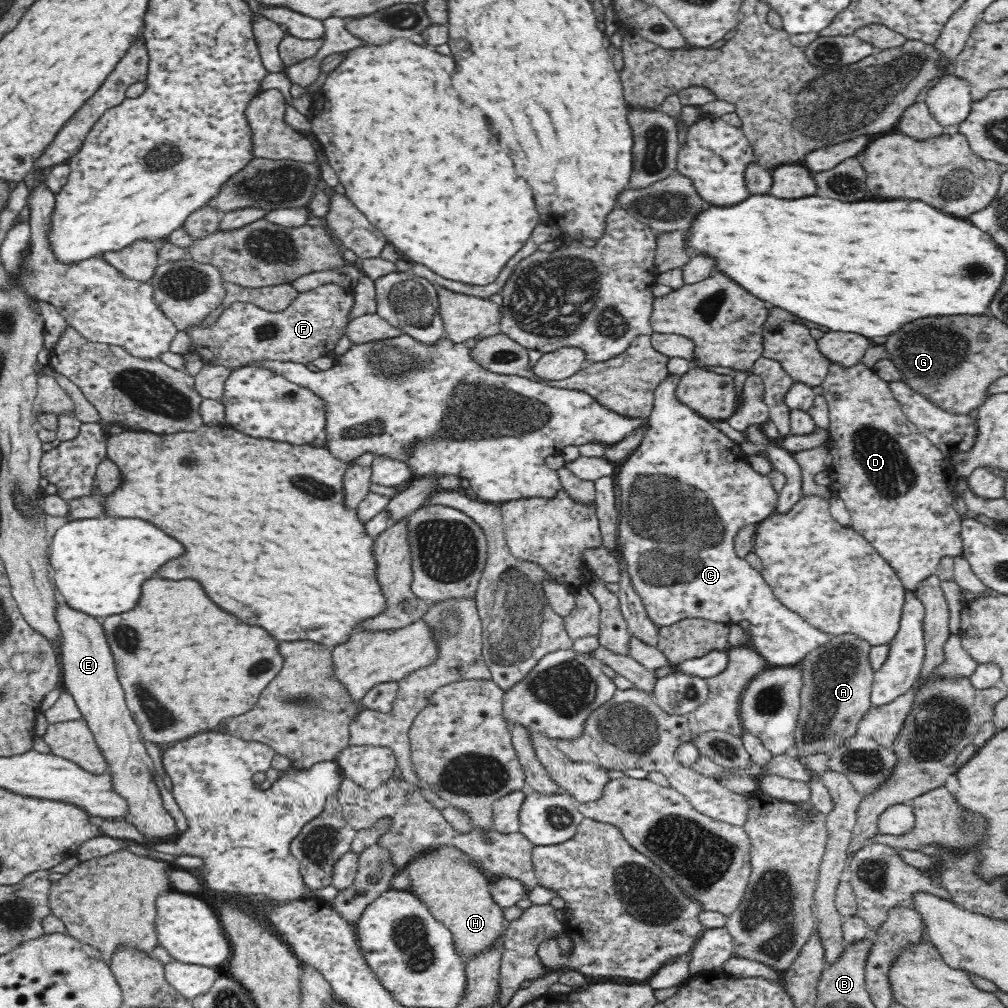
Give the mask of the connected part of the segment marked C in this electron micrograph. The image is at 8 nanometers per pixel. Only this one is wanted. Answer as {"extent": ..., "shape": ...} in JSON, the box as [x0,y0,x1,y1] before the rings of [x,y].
{"extent":[615,358,831,666],"shape":[[[669,358],[667,362],[667,371],[669,375],[663,378],[653,392],[653,407],[651,413],[647,416],[649,419],[649,428],[646,430],[646,438],[642,444],[636,448],[635,452],[630,454],[624,461],[618,465],[615,475],[618,487],[618,505],[619,505],[619,526],[617,534],[618,548],[624,560],[625,571],[631,578],[634,590],[640,595],[642,604],[646,609],[648,618],[658,627],[672,626],[674,622],[680,622],[684,618],[702,618],[716,623],[739,623],[747,620],[752,623],[752,646],[768,661],[770,666],[792,666],[798,665],[809,652],[830,642],[831,635],[812,627],[806,620],[802,619],[793,610],[784,606],[763,579],[761,573],[754,570],[752,566],[746,563],[746,560],[738,558],[734,552],[734,536],[736,532],[742,530],[746,524],[757,525],[766,518],[775,513],[777,499],[779,494],[774,491],[770,479],[767,475],[760,474],[748,466],[747,455],[744,454],[744,446],[740,445],[726,437],[722,431],[718,431],[710,420],[705,419],[698,411],[694,411],[686,403],[680,402],[676,397],[678,381],[681,375],[689,371],[692,365],[683,358]]]}

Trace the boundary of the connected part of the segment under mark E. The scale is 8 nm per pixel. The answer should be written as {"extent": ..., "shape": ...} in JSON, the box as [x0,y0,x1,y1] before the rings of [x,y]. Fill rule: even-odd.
{"extent":[56,606,178,843],"shape":[[[56,606],[57,622],[62,631],[62,686],[73,696],[83,721],[89,726],[96,744],[106,759],[112,790],[126,801],[127,811],[118,818],[130,823],[148,843],[168,840],[178,834],[176,820],[164,807],[156,769],[133,715],[124,702],[114,670],[114,659],[102,628],[101,620],[72,610],[69,606]]]}

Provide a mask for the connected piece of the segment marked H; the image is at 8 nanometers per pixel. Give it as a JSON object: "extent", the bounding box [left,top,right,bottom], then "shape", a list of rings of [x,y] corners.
{"extent":[403,846,504,963],"shape":[[[444,846],[434,852],[420,854],[403,871],[411,880],[408,890],[428,907],[436,921],[441,922],[451,932],[454,950],[460,958],[464,958],[465,963],[492,950],[498,938],[503,936],[504,908],[491,897],[489,886],[492,879],[484,875],[457,848]]]}

